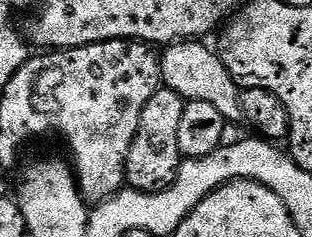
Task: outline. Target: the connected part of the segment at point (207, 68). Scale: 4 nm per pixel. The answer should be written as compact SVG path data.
M192 39L166 46L159 59L159 75L162 84L166 88L177 91L177 95L181 95L184 102L213 103L213 107L217 107L217 111L221 111L221 115L229 123L242 122L241 99L243 94L239 82L231 76L231 72L225 67L218 52L212 46L210 49L209 46L203 44L207 43Z

